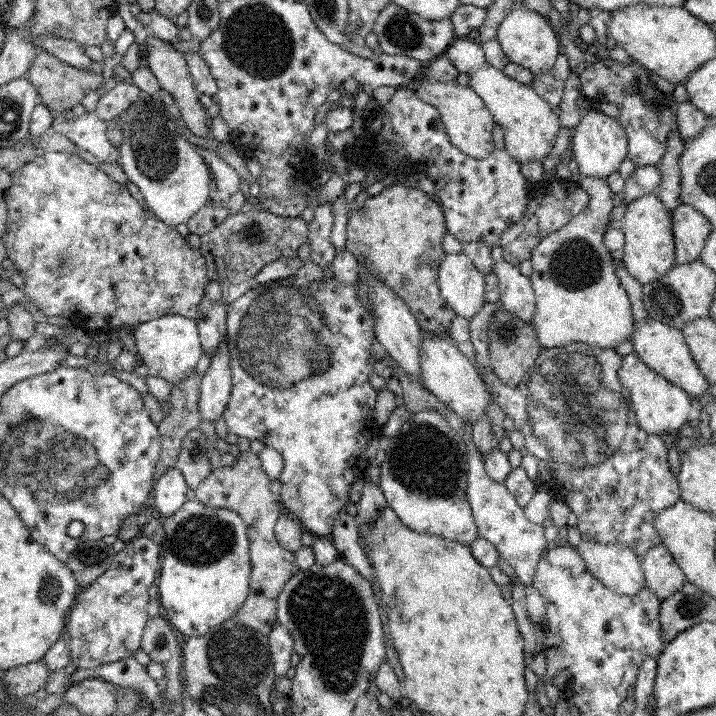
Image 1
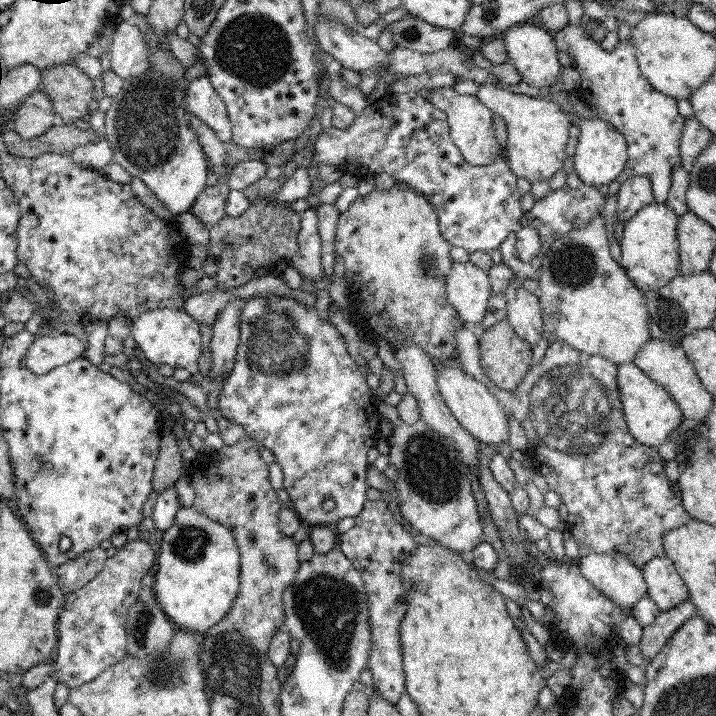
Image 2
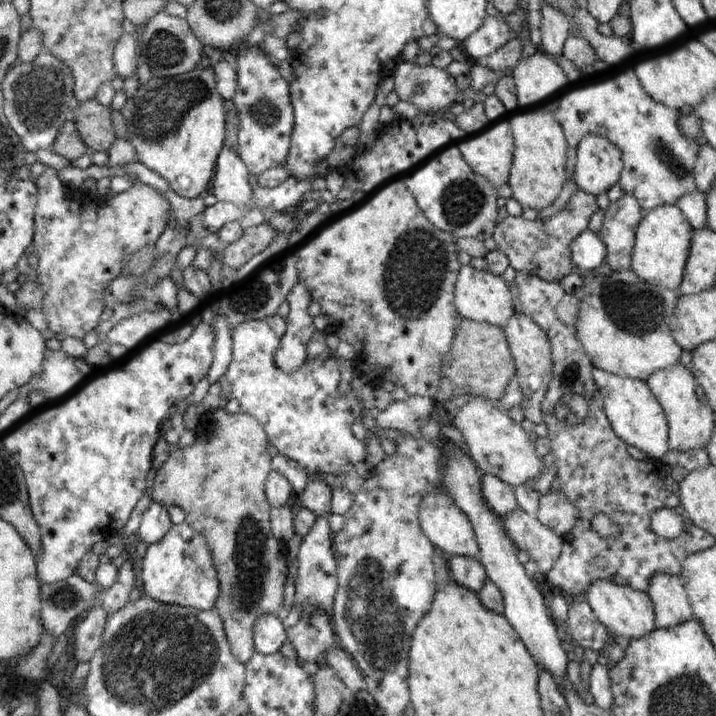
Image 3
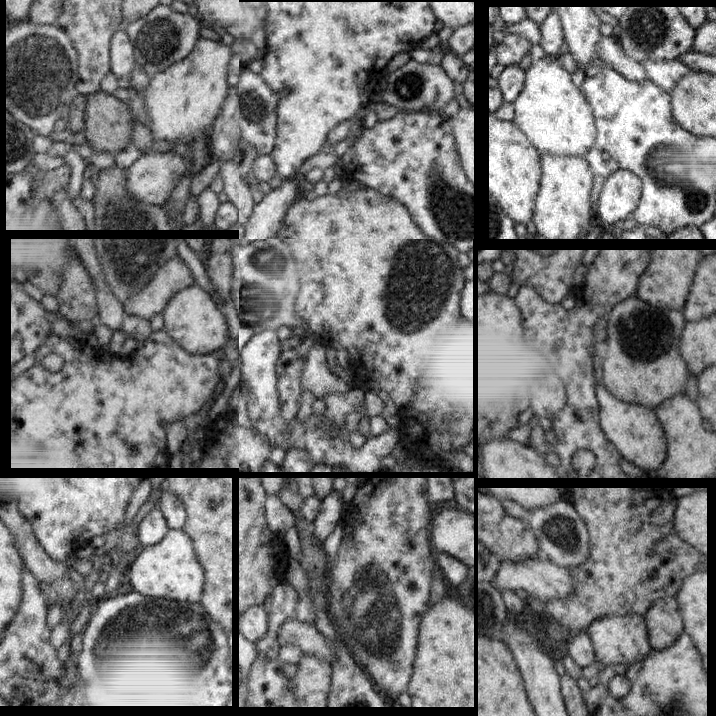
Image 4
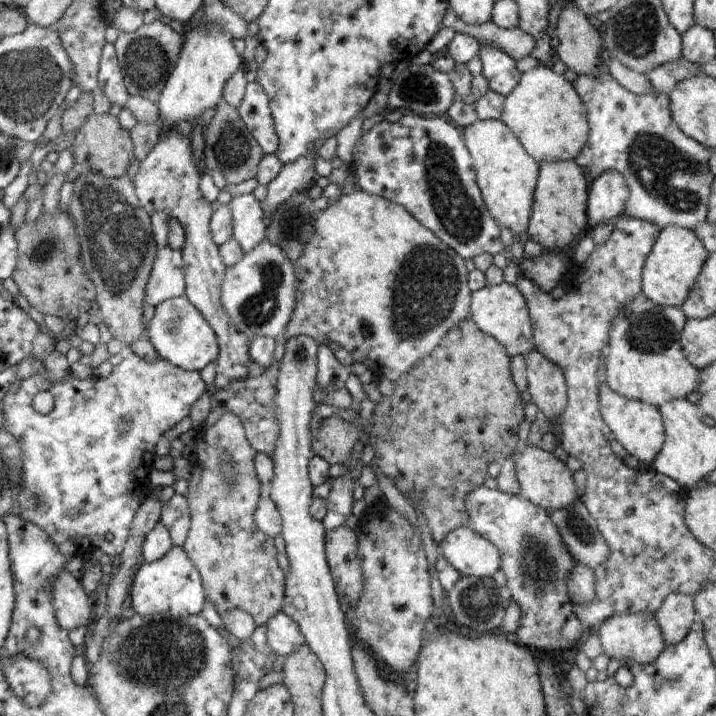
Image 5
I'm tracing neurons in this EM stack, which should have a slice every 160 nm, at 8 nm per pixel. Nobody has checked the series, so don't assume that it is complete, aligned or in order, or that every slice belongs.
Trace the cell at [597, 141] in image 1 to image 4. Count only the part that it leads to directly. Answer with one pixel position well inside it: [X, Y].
[620, 194]

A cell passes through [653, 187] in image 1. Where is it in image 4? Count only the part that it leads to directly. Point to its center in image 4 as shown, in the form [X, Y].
[635, 558]

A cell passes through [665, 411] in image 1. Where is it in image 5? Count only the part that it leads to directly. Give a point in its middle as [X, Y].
[639, 428]

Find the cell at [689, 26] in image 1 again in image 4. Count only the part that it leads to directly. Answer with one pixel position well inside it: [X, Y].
[707, 106]

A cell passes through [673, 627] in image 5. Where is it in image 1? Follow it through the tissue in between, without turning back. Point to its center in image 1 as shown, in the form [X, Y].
[662, 576]

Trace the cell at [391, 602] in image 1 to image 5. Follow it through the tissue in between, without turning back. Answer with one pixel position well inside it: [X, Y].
[481, 700]

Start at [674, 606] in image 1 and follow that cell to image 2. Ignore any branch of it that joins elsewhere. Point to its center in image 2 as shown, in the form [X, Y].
[657, 633]

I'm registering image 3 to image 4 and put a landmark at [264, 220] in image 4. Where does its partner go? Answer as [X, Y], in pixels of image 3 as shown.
[276, 233]

